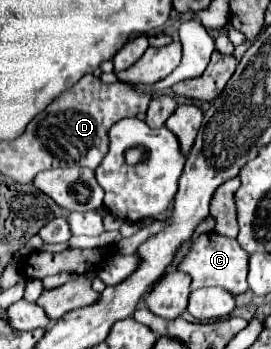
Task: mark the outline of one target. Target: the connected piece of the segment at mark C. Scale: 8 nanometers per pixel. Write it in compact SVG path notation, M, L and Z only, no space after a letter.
M204 233L196 245L192 245L192 253L188 253L188 261L180 265L180 271L192 277L192 289L200 287L222 287L232 295L240 295L248 291L246 273L248 273L248 253L238 245L236 239L222 237L218 233Z

